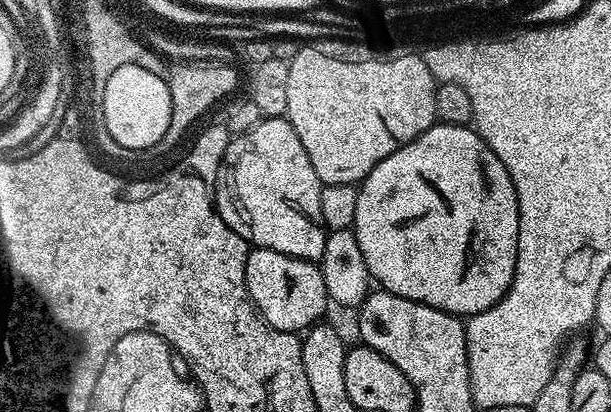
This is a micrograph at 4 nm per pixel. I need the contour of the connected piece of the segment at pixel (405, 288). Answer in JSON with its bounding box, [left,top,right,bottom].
[354,121,518,317]

